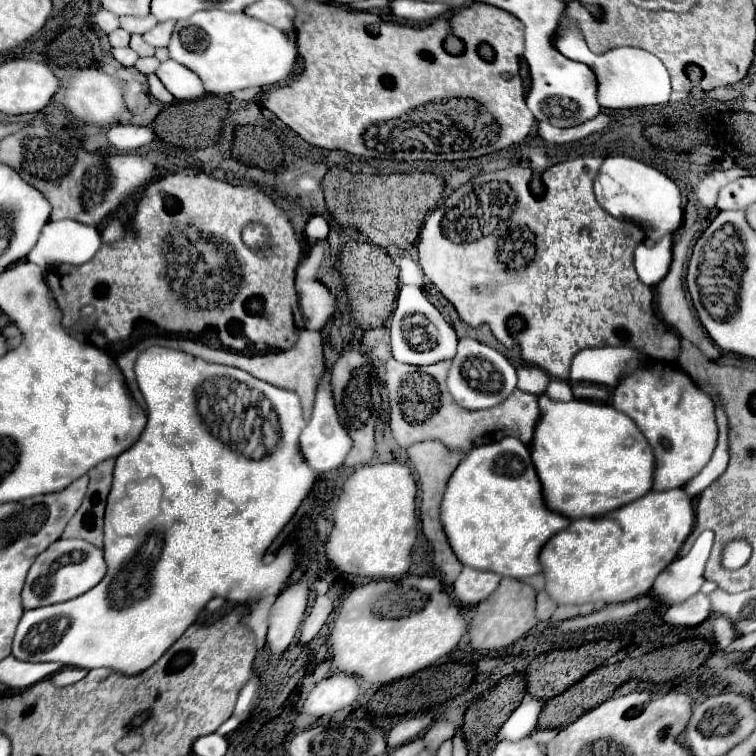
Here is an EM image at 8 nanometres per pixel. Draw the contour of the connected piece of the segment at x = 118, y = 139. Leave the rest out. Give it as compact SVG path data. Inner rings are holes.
M117 124L117 126L111 126L107 132L109 144L119 150L137 150L137 148L149 144L153 138L155 138L155 132L151 126Z

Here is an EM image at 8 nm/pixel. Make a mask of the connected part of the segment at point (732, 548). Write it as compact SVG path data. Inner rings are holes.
M735 538L725 544L721 566L727 570L739 570L749 562L749 558L751 558L751 544L741 538Z

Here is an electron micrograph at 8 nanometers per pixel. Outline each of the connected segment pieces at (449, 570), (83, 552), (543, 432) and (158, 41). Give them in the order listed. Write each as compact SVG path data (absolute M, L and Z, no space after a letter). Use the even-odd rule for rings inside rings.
M419 442L415 446L411 446L411 450L407 450L417 474L419 474L419 480L421 480L421 524L423 524L423 534L425 538L431 542L433 546L433 562L435 566L441 570L443 578L445 578L445 584L453 584L455 578L459 576L459 570L463 568L463 564L457 560L457 556L453 554L451 546L449 546L449 540L447 540L447 534L441 526L441 520L439 520L439 512L441 512L441 500L443 500L443 492L445 492L445 486L451 478L451 474L455 472L457 464L459 464L459 452L451 452L447 450L443 444L439 442Z
M59 538L45 552L41 552L33 562L23 588L23 606L29 610L29 608L49 606L57 602L67 602L95 588L105 574L107 574L107 564L103 558L103 548L97 548L85 540Z
M547 394L539 396L541 418L535 428L531 458L537 468L537 474L543 484L545 504L551 510L575 520L585 516L603 516L619 506L625 506L641 496L645 496L653 488L655 474L655 454L647 438L635 426L635 422L615 410L611 404L603 402L587 402L587 400L569 400L557 402Z
M167 20L167 22L161 22L161 24L157 24L155 28L151 28L143 38L145 38L151 46L155 46L155 48L167 46L169 40L171 40L173 28L175 28L175 22L173 22L173 20Z

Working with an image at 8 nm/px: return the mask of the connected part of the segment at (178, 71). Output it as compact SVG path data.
M175 60L161 62L155 74L177 100L195 100L205 94L205 88L199 76Z

